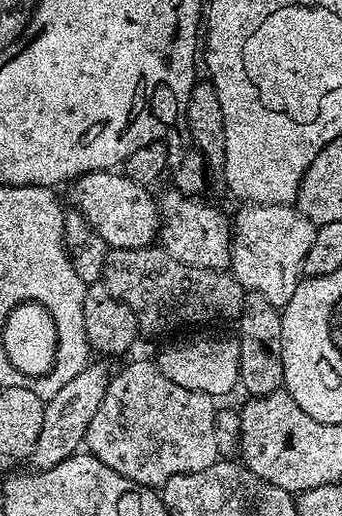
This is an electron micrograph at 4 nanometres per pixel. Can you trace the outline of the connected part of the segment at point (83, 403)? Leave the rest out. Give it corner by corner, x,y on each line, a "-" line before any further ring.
88,363
81,371
81,375
69,379
69,383
65,383
65,387
61,387
61,391
53,395
53,399
45,402
41,435
37,435
37,443
29,458
32,470
48,469
75,456
86,442
89,423
93,423
93,415
97,415
97,407
101,407
101,399
105,399
109,380
106,367
95,364

